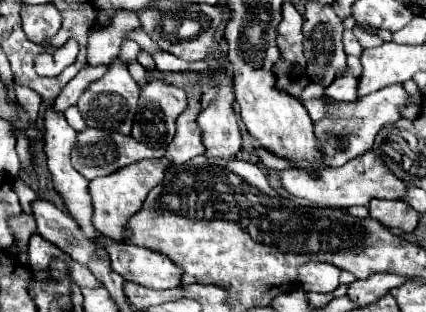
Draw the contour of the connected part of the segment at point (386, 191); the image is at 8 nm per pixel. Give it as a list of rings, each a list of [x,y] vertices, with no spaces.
[[[366,152],[350,162],[346,162],[340,168],[322,168],[322,176],[316,180],[312,178],[308,172],[296,170],[296,168],[288,168],[280,172],[282,184],[284,188],[298,196],[298,198],[306,198],[318,206],[324,208],[350,208],[350,206],[368,206],[370,200],[378,198],[378,200],[404,200],[404,194],[408,190],[408,182],[396,178],[380,160],[380,156],[376,152]]]

